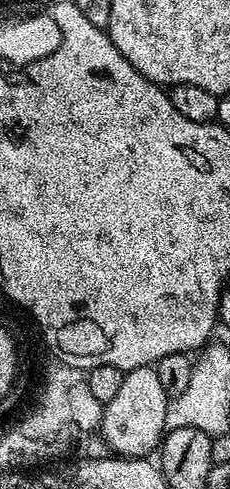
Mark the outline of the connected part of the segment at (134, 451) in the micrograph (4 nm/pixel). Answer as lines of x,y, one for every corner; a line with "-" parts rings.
155,365
139,366
127,371
114,400
104,403
104,415
98,431
99,437
104,437
104,442
112,449
109,451
113,455
122,458
143,458
151,455
151,450
153,453
159,447
166,433
166,412
168,411
169,401
170,395
166,392
166,388
162,388

